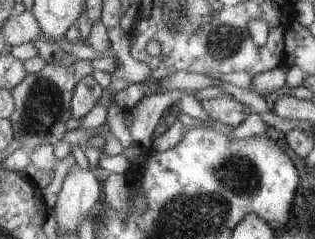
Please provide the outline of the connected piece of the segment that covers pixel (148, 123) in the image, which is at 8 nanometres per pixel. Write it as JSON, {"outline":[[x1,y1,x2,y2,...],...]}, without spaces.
{"outline":[[177,91,162,95,148,95,130,108,131,123,128,130,137,149,152,148,152,142,160,132,160,122,168,112,172,111,172,107,183,94,183,91]]}

